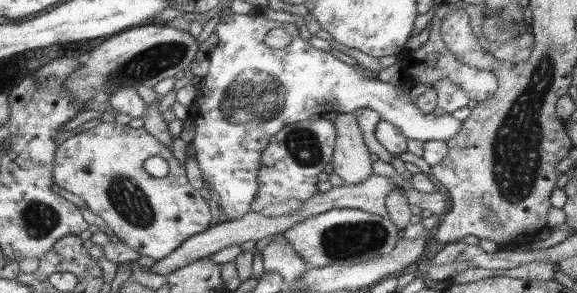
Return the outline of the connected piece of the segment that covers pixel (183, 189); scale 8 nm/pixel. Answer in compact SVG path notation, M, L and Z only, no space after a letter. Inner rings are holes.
M100 123L68 137L56 147L52 181L60 189L80 197L88 205L88 211L100 217L122 243L152 261L164 261L184 241L206 233L212 219L206 201L188 185L184 167L172 157L168 147L144 129L132 129L128 125ZM148 157L166 161L166 177L156 179L144 171L144 159Z

